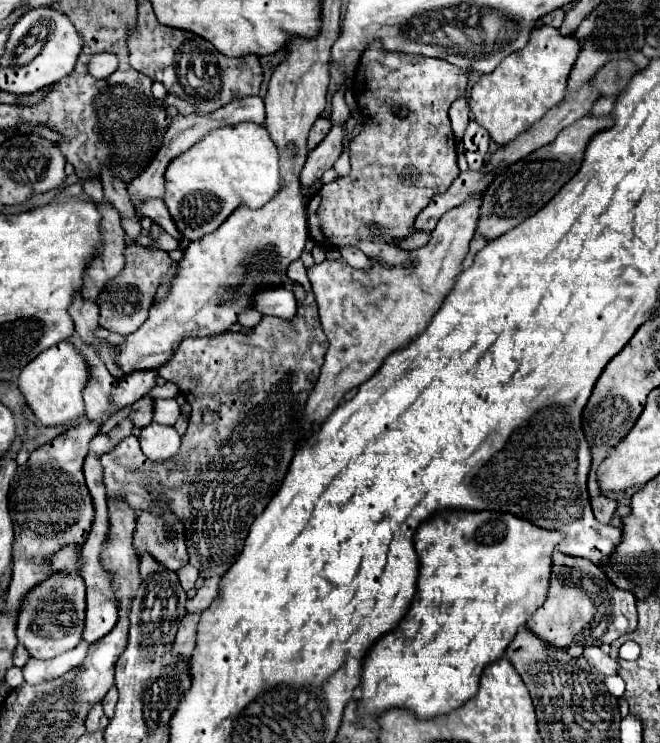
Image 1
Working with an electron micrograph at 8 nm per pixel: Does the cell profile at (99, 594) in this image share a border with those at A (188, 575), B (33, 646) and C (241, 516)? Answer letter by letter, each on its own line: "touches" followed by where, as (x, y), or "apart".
A: apart
B: touches (85, 605)
C: touches (103, 476)

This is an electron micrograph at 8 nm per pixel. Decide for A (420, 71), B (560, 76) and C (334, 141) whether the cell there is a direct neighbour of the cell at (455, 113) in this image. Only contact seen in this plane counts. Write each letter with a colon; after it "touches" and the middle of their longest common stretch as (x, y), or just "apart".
A: touches (449, 117)
B: touches (468, 108)
C: apart

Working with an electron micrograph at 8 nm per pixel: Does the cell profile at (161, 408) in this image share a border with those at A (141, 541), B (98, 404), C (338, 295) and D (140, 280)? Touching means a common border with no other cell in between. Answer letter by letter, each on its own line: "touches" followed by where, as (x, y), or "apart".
A: apart
B: apart
C: apart
D: apart

